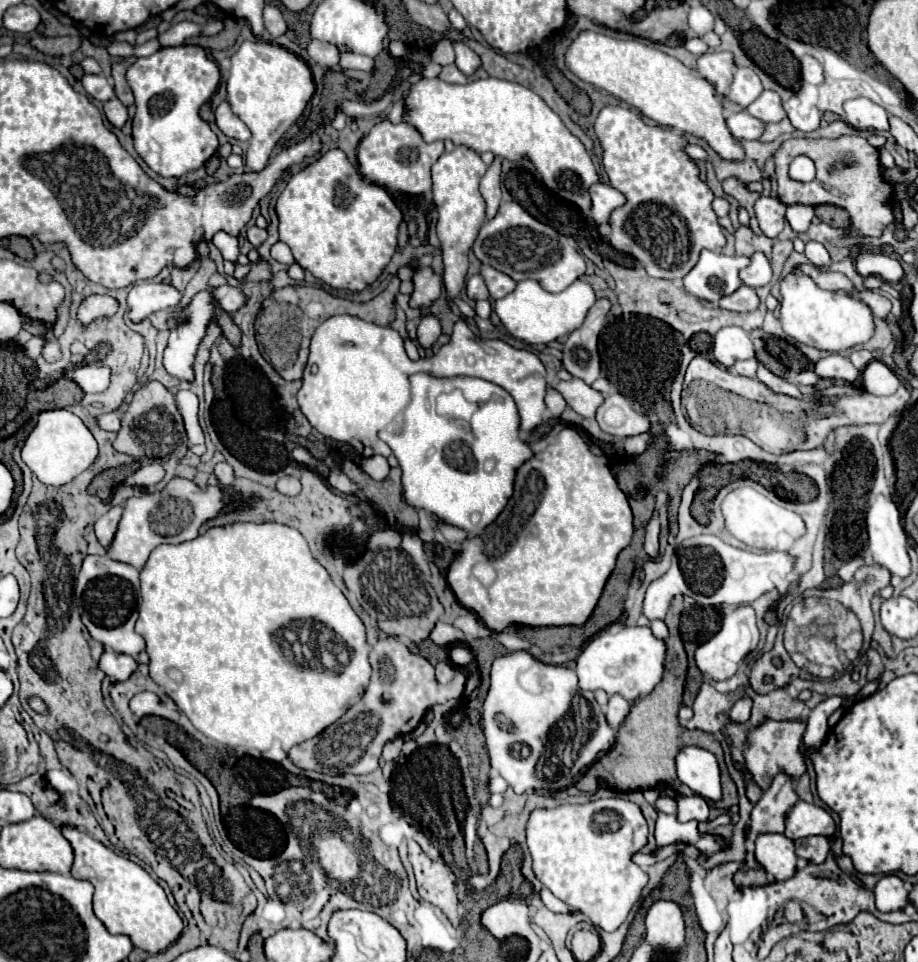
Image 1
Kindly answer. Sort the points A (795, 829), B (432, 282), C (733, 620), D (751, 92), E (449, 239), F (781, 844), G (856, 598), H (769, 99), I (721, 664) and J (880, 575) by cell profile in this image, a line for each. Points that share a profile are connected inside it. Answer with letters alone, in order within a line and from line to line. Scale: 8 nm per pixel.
A
B
C I
D
E
F
G J
H

